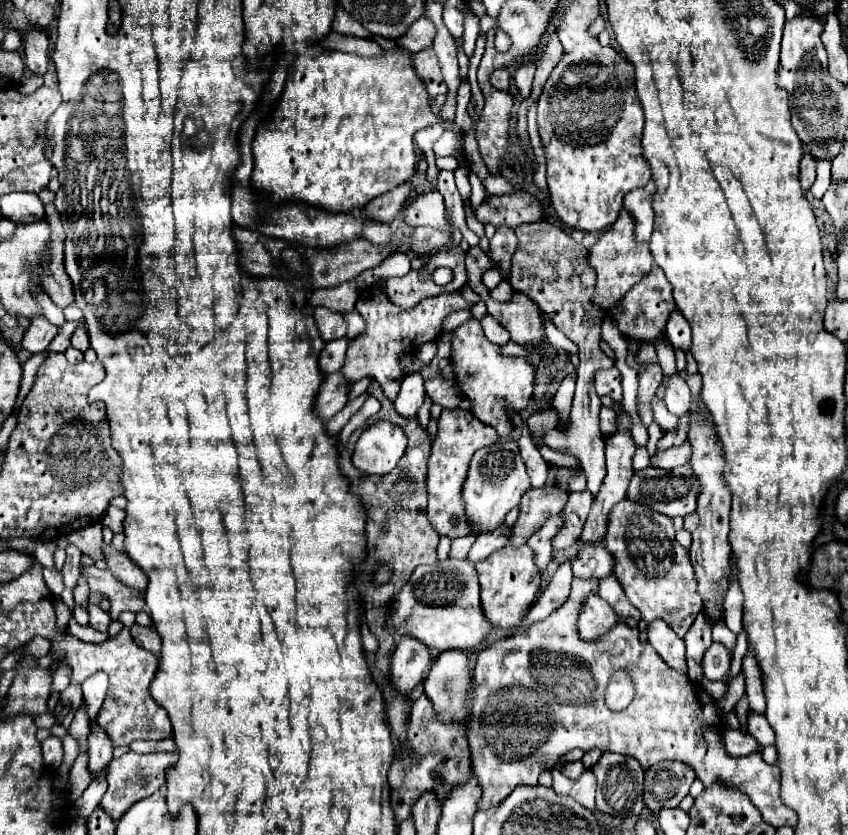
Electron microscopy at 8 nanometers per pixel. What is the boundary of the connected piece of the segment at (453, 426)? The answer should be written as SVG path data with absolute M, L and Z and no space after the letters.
M442 409L440 421L438 421L438 435L432 443L432 453L428 457L428 479L426 479L428 517L440 535L448 535L450 539L470 535L470 527L464 523L464 505L460 499L462 483L466 479L468 463L470 463L474 451L484 445L496 443L496 439L498 439L496 429L478 421L470 411Z

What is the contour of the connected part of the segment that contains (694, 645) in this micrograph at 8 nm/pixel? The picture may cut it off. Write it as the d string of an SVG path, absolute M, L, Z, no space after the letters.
M702 613L696 617L690 631L684 635L686 641L686 661L688 661L688 677L694 683L702 681L702 657L712 645L712 627L706 625L706 617Z

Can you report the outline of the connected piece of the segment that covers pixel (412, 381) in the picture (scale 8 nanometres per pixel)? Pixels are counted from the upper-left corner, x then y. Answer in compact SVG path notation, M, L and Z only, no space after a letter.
M408 373L404 377L400 393L398 393L396 401L394 401L394 409L396 409L396 413L400 417L414 419L418 409L422 407L424 399L426 399L426 393L420 373Z

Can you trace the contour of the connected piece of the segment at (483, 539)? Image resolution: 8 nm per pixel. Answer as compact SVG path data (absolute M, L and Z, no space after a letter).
M498 527L496 531L490 531L490 533L480 533L476 543L472 545L470 553L468 553L468 561L470 563L478 563L478 561L484 561L486 557L490 557L494 551L502 549L506 545L506 539L510 535L510 529L506 527Z

